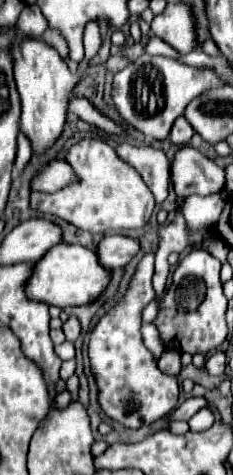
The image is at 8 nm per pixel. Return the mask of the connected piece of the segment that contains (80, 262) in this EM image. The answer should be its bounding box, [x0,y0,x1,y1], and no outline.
[25,242,111,308]

